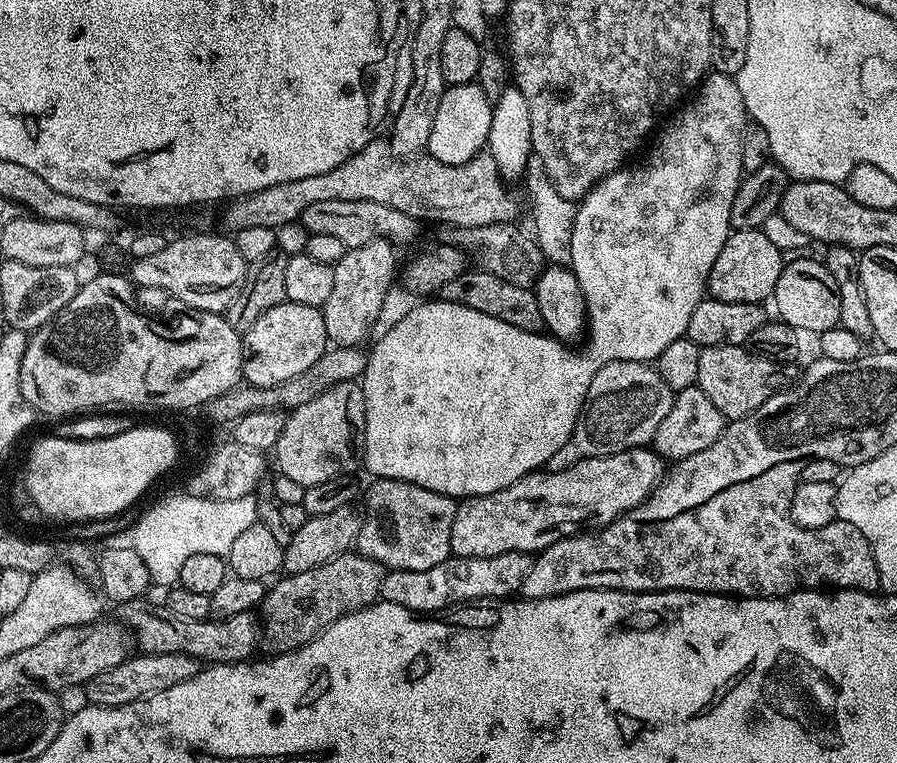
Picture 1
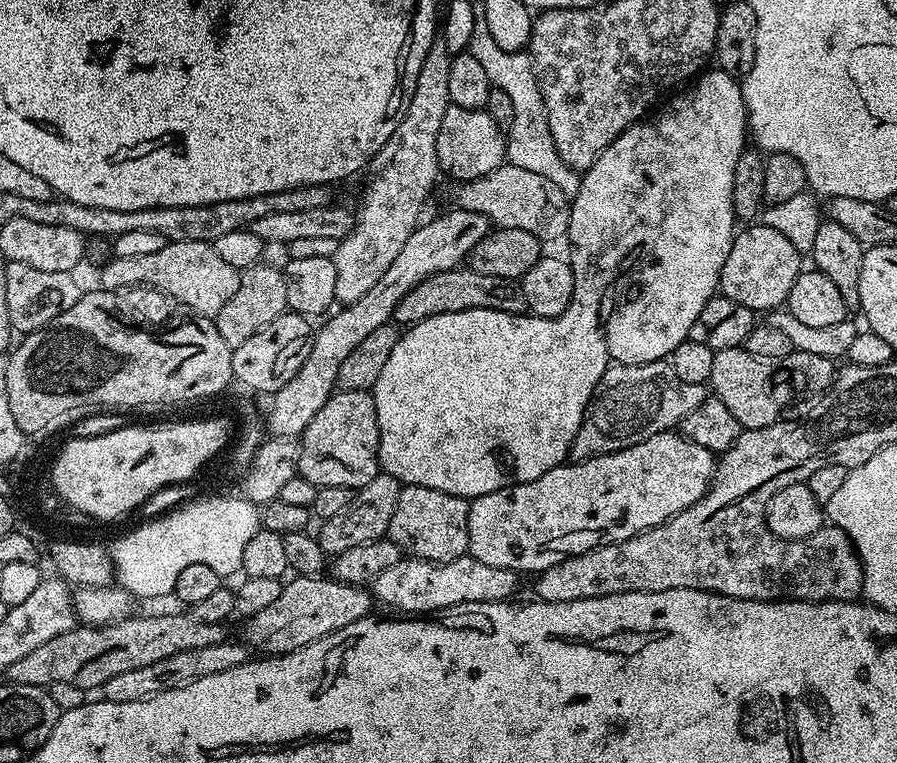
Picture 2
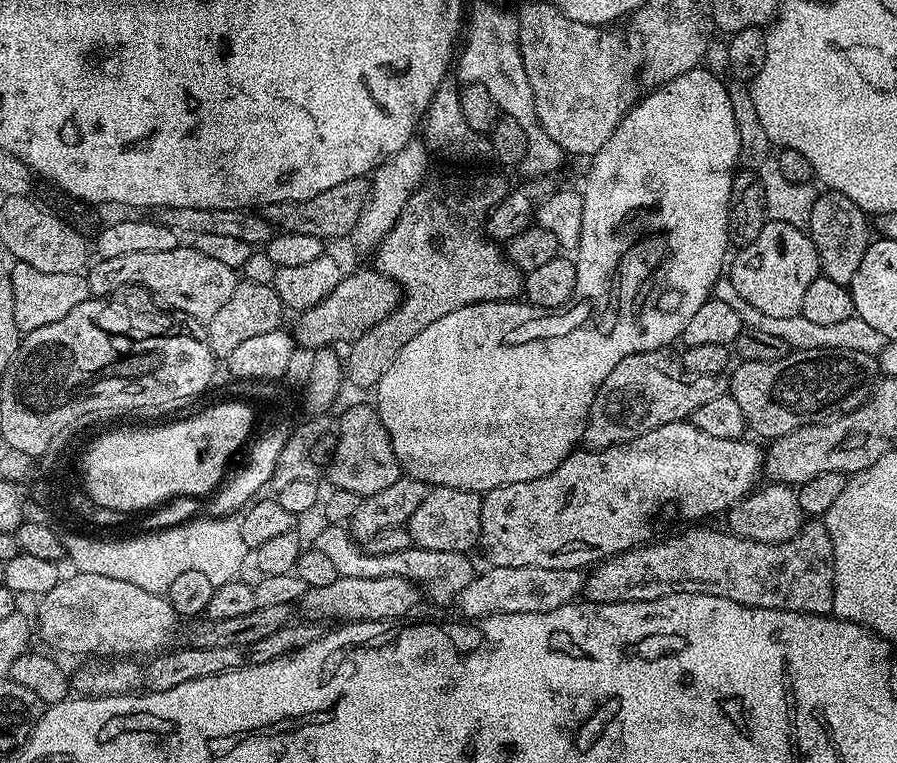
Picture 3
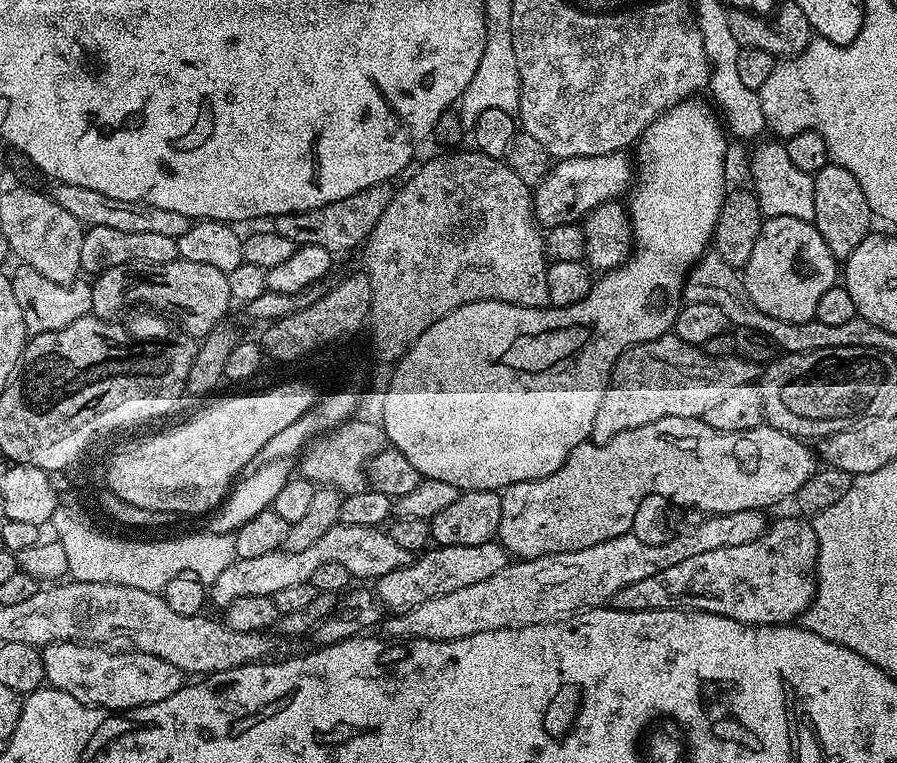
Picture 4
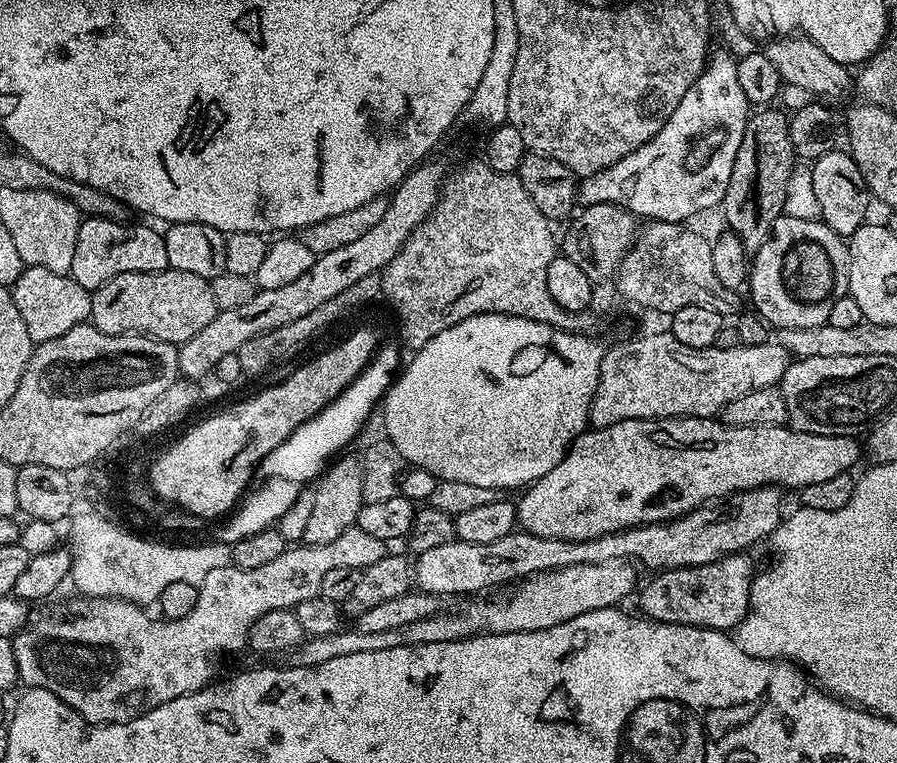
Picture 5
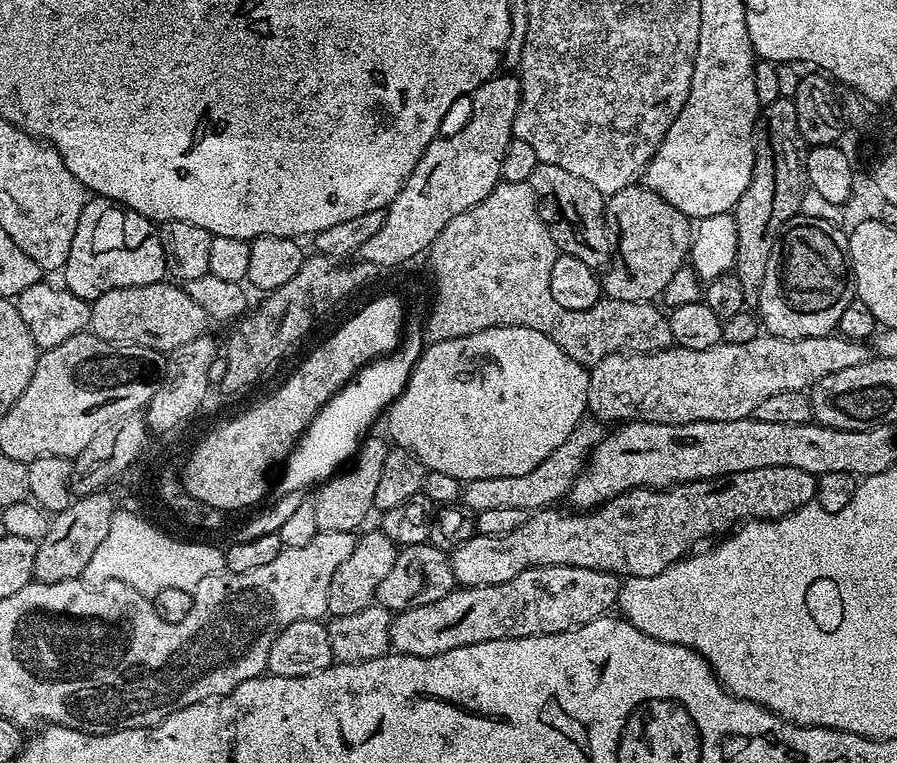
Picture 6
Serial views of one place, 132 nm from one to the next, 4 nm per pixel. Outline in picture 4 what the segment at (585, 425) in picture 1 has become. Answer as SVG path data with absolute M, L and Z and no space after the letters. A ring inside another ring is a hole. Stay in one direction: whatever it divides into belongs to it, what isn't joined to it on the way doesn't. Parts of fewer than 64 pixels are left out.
M675 334L659 336L650 342L636 344L626 349L612 367L608 388L598 406L598 414L594 414L591 443L605 444L610 442L610 438L626 430L634 430L634 426L658 422L658 418L702 418L706 410L712 409L732 388L751 384L757 376L757 365L751 364L748 360L743 360L735 354L728 357L710 357L697 345L682 342Z

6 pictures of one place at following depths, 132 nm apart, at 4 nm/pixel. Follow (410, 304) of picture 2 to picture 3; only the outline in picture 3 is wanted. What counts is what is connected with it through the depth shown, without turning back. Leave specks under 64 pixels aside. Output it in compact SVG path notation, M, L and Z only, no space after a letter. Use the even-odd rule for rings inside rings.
M368 268L354 273L353 276L345 275L338 286L334 286L334 290L330 290L330 294L326 294L326 298L318 302L318 306L310 306L295 317L294 339L301 349L332 348L343 340L354 342L362 338L362 334L366 334L370 326L385 320L398 307L402 295L400 285L388 276Z

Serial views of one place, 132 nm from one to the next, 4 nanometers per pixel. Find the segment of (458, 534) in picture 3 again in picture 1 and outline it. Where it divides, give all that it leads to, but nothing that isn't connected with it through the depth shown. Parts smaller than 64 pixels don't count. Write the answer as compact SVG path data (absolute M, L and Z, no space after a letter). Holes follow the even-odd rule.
M405 480L371 481L368 488L368 513L365 511L360 525L360 534L355 547L368 558L374 558L379 564L391 570L430 570L430 566L438 566L452 556L450 530L454 527L454 514L457 501L450 496L443 496L434 490L426 490L417 484Z

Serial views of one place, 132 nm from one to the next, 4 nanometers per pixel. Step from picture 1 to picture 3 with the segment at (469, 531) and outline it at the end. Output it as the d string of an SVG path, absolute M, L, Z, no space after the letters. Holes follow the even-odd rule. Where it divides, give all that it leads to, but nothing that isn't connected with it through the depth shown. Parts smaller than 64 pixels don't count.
M675 420L666 426L658 426L658 430L650 430L650 434L642 434L625 444L615 444L599 450L571 452L557 468L550 470L550 474L546 474L542 478L534 478L530 482L510 482L483 493L482 534L480 535L479 547L484 548L484 556L488 559L487 563L493 568L498 566L538 566L539 568L578 568L584 570L589 566L599 564L601 560L609 560L611 556L617 556L620 552L628 552L631 548L643 545L649 539L648 523L651 522L652 515L663 504L673 504L688 520L698 516L712 516L715 512L727 513L733 504L743 500L749 492L757 487L758 481L756 479L761 479L763 467L764 452L762 448L751 444L748 438L738 440L713 438L711 434L702 434L702 430L698 430L698 426L694 426L688 420Z

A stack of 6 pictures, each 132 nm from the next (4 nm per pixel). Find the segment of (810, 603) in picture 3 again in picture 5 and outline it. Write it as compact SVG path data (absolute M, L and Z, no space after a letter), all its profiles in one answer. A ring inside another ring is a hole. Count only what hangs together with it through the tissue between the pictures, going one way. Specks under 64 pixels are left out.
M744 554L724 556L693 568L669 568L655 573L648 585L641 587L639 611L649 620L663 624L689 624L699 628L736 630L746 618L754 567Z

